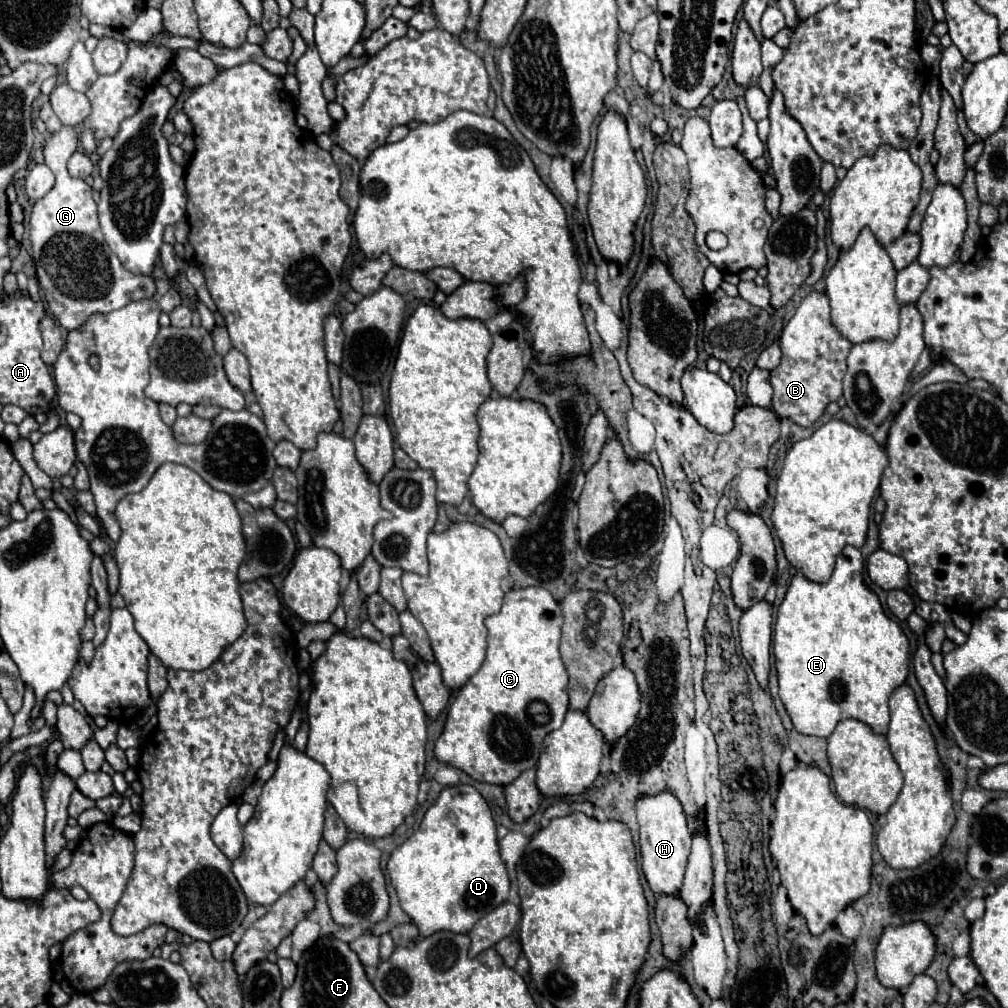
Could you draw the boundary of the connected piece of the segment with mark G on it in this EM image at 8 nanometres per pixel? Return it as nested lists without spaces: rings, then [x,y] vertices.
[[[62,126],[60,132],[46,140],[44,164],[54,172],[56,184],[44,198],[34,202],[28,230],[46,308],[68,332],[78,330],[92,314],[106,314],[128,306],[132,300],[144,300],[156,294],[154,278],[130,276],[130,272],[122,268],[118,256],[114,256],[100,232],[92,188],[68,174],[66,162],[76,152],[76,144],[78,134],[70,126]]]

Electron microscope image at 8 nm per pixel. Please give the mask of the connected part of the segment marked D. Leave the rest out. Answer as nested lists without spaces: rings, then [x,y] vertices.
[[[470,784],[444,788],[438,800],[424,814],[420,828],[390,854],[388,874],[392,886],[398,892],[402,910],[412,918],[422,936],[430,936],[440,930],[466,934],[482,916],[486,916],[486,912],[492,912],[498,904],[506,902],[510,892],[510,878],[500,858],[496,824],[482,794]]]

